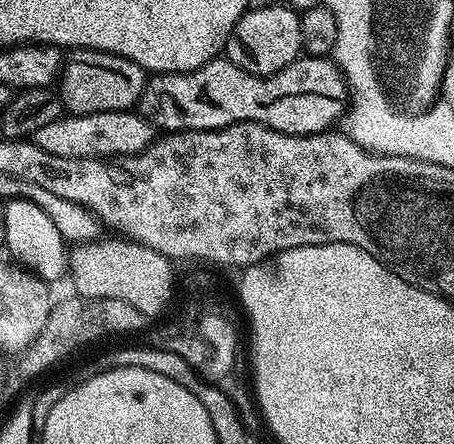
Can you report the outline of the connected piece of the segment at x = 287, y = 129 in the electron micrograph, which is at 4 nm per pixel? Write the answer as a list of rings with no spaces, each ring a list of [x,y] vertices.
[[[219,57],[195,71],[154,73],[138,98],[136,110],[159,132],[214,131],[233,123],[259,123],[289,135],[315,135],[331,130],[343,116],[348,101],[348,88],[337,63],[326,57],[299,57],[284,69],[271,75],[253,75],[240,69],[231,59]]]

